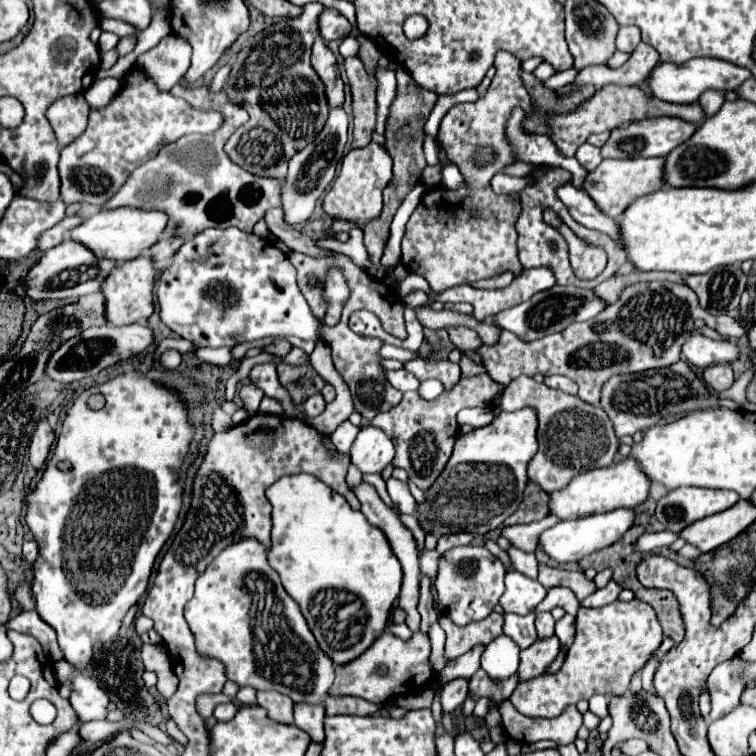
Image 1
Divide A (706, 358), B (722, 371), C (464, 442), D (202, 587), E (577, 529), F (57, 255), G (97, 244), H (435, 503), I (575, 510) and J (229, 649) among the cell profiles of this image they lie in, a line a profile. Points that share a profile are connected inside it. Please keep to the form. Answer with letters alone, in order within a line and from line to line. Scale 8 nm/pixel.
A
B
C H
D J
E
F
G
I

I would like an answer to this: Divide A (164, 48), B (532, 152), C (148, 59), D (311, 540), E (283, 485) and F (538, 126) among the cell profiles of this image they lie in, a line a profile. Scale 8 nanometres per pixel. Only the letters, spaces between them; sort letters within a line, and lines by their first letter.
A C
B
D E
F

